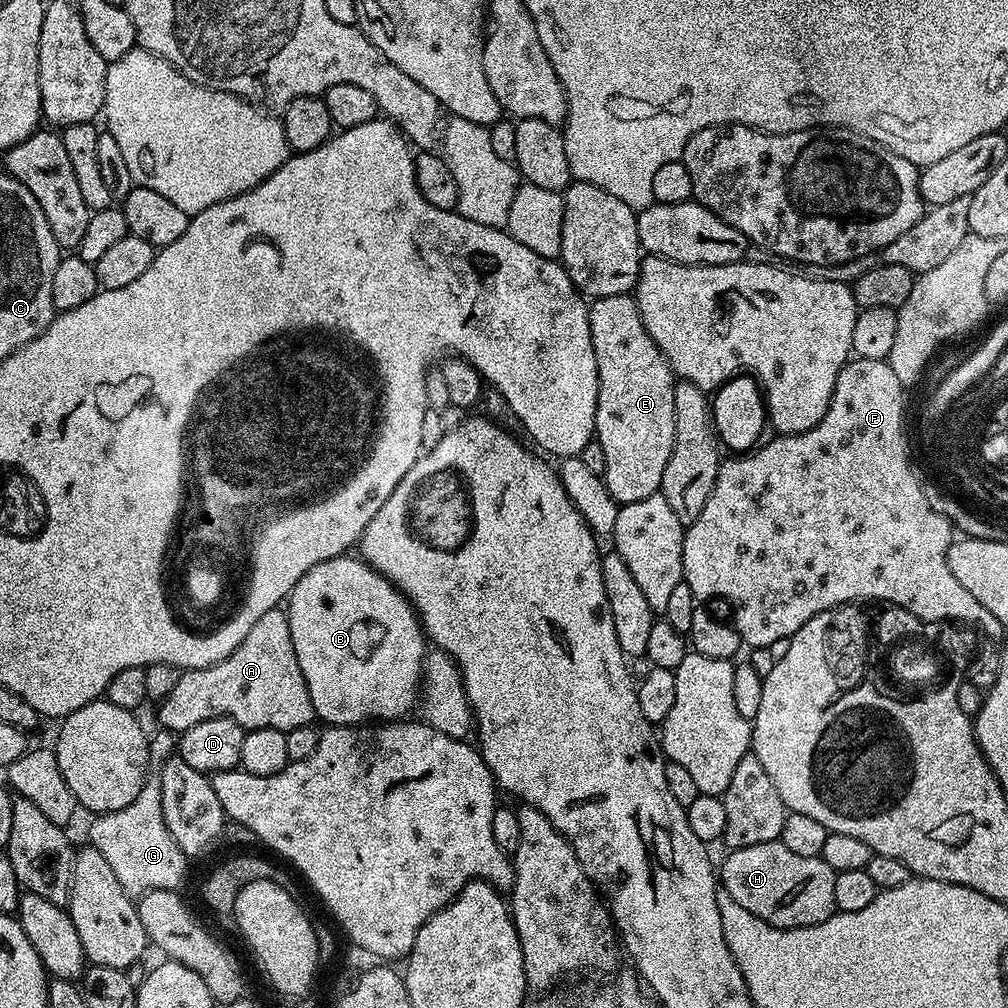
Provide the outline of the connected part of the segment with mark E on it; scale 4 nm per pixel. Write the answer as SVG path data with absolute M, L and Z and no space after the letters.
M631 295L595 297L588 309L588 317L590 318L590 338L594 342L594 358L598 362L598 406L596 407L594 438L600 443L603 452L606 454L606 470L603 474L604 485L606 490L610 490L610 494L619 505L629 504L630 502L642 502L642 498L650 498L659 493L662 473L666 471L666 462L670 462L670 454L674 450L674 390L678 380L673 373L672 367L666 362L662 350L658 350L654 338L650 338L650 334L640 317L640 311L635 299Z

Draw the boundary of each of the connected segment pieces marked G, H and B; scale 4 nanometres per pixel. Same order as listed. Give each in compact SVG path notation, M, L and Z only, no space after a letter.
M158 728L155 731L154 734L149 735L148 770L142 790L139 791L137 798L134 798L134 802L123 807L122 810L99 813L92 818L93 821L88 828L89 840L87 841L89 845L101 851L102 858L106 859L106 862L113 868L122 888L126 890L128 896L133 898L139 898L156 889L170 889L172 891L179 889L186 874L186 863L188 863L188 857L167 830L162 815L162 766L171 756L175 755L178 742L175 733L167 729Z
M779 840L734 848L727 854L724 865L718 868L719 883L730 890L730 898L734 898L738 906L775 928L814 926L836 911L834 878L837 872L819 856L802 858L802 854L786 850Z
M355 555L335 556L326 562L318 562L318 566L310 566L302 578L294 586L286 601L286 611L290 622L290 638L294 638L294 654L298 658L298 670L302 670L302 678L306 678L306 690L310 690L310 702L316 711L315 719L325 720L328 726L359 726L369 722L396 722L418 704L418 689L422 684L422 665L426 655L426 637L420 627L420 618L412 608L411 602L382 574L365 564L363 559Z

